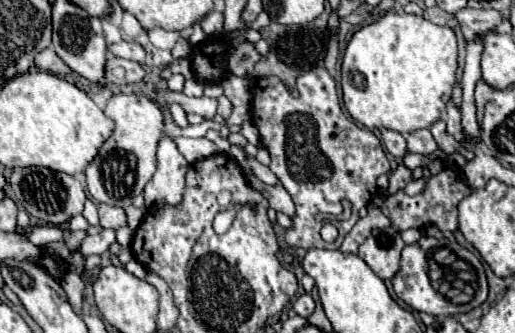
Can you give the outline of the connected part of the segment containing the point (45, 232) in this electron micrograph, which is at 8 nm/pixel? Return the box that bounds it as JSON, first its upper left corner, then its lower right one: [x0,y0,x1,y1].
[30,225,66,245]

